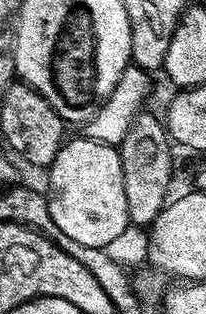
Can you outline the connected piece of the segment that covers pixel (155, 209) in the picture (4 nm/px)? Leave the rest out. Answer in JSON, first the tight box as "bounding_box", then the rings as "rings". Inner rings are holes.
{"bounding_box":[119,113,174,228],"rings":[[[142,113],[135,117],[131,129],[127,129],[127,137],[123,137],[119,150],[123,161],[123,190],[127,193],[130,224],[134,228],[148,228],[159,217],[159,213],[170,198],[174,144],[169,138],[164,122],[158,116],[156,119],[153,115]]]}

